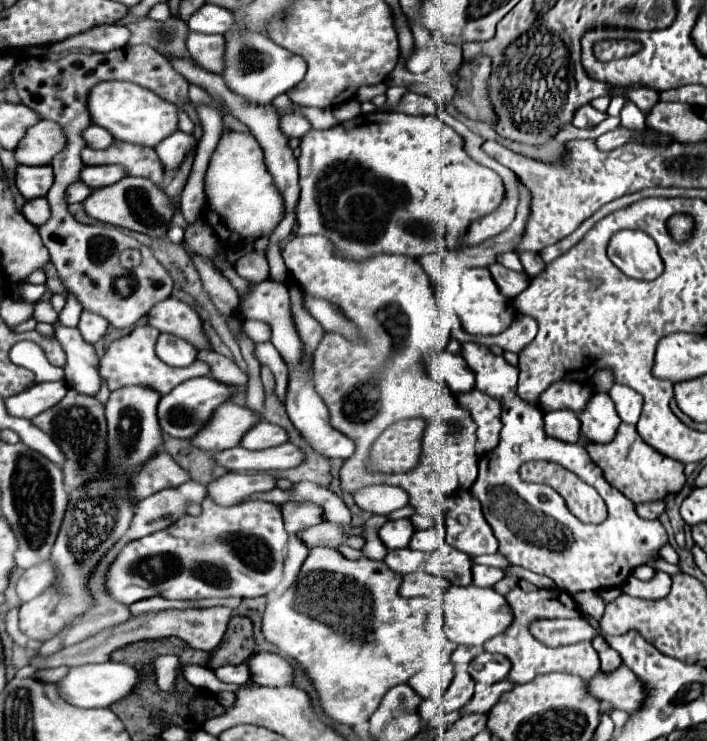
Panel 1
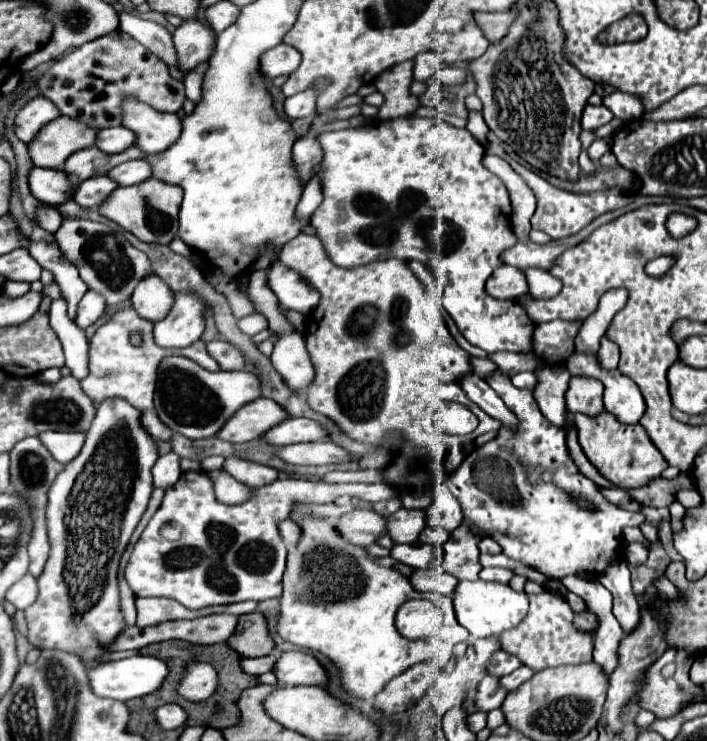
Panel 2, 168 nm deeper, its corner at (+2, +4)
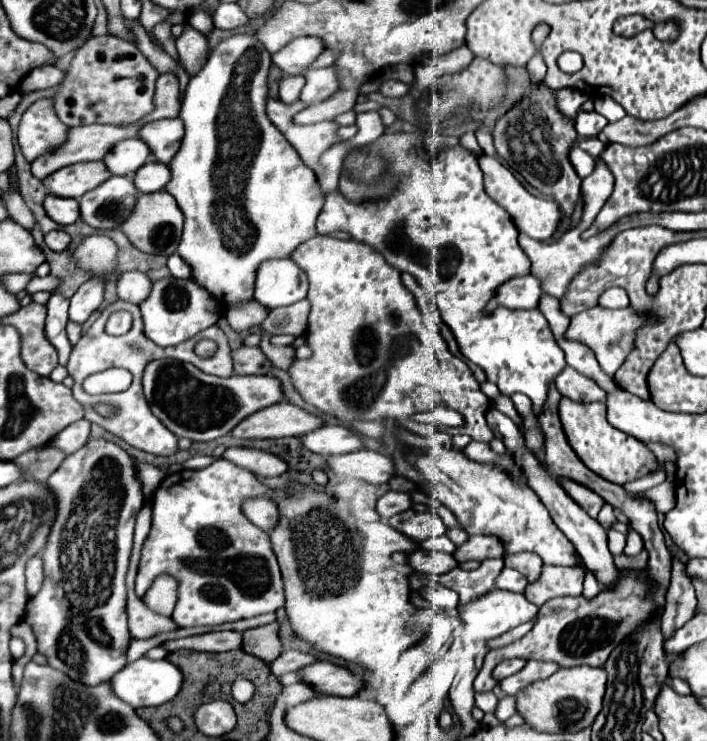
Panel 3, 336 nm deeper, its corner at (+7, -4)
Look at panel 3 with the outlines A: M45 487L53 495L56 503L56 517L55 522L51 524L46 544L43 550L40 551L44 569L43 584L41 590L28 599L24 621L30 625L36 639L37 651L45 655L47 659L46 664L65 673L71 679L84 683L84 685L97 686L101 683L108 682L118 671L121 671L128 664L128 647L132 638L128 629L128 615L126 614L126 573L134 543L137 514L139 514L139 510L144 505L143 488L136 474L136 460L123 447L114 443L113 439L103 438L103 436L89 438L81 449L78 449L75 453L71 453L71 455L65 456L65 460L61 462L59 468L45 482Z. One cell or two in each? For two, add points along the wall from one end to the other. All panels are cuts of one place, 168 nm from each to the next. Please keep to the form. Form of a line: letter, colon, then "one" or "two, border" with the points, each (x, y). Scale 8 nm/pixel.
A: one

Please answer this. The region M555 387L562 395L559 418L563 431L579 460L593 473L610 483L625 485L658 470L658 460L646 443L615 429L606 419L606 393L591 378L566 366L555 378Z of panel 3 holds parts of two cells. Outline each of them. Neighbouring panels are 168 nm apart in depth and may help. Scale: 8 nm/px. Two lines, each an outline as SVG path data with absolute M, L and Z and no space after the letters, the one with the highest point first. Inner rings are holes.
M566 366L562 373L555 378L555 387L562 397L576 401L576 403L604 402L606 393L591 378L584 377L572 367Z
M565 397L559 403L559 418L563 431L579 460L593 473L610 483L625 485L658 470L658 460L646 443L615 429L606 419L604 402L576 403Z

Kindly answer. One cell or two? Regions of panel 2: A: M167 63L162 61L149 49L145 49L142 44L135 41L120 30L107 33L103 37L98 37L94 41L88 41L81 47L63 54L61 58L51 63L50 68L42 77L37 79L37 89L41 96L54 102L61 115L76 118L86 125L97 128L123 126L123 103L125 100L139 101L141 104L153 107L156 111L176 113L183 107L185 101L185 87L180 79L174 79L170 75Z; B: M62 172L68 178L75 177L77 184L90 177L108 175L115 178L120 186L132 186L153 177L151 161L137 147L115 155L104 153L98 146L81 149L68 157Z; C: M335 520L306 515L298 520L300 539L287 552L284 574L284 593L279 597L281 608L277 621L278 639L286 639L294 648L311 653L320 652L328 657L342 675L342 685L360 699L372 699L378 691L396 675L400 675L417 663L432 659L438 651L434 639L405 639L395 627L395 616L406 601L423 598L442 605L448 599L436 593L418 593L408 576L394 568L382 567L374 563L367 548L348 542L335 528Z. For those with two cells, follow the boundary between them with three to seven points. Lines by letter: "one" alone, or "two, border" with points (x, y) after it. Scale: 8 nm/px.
A: one
B: two, border (147, 157), (133, 157), (121, 162), (114, 166), (107, 174)
C: one

